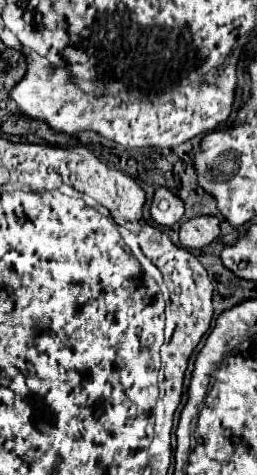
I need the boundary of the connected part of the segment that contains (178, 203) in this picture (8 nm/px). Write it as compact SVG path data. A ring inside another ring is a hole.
M167 187L155 189L155 197L151 203L151 217L159 225L173 225L181 221L185 215L185 203L177 193Z

